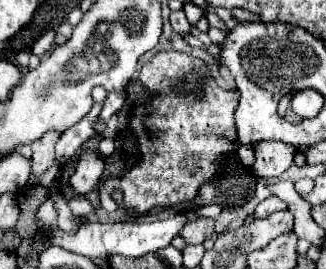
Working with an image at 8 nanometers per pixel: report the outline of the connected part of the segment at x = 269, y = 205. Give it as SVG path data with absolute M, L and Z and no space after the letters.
M271 196L271 198L263 200L263 202L255 208L255 218L265 218L265 216L269 216L269 214L273 214L273 212L277 212L277 210L285 210L285 208L287 208L287 204L285 204L283 200L279 200L277 196Z

